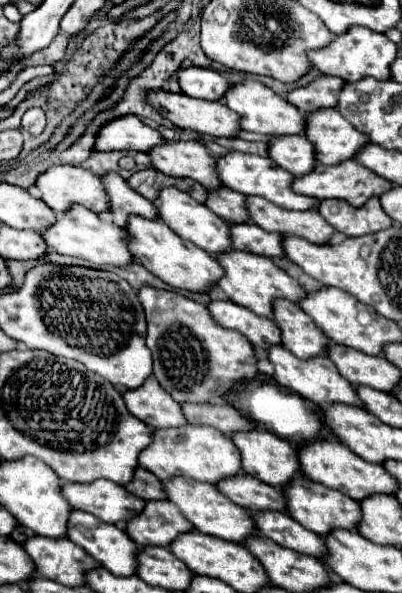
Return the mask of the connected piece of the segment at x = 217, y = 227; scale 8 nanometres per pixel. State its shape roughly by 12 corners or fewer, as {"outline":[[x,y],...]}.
{"outline":[[177,188],[159,218],[209,254],[233,250],[229,222]]}

